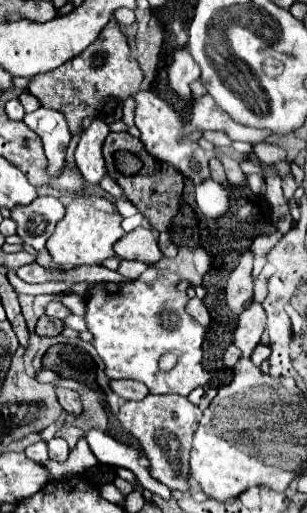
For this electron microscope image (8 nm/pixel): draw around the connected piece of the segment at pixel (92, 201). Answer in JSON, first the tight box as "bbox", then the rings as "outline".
{"bbox":[46,196,124,268],"outline":[[[76,196],[68,206],[64,218],[56,224],[52,238],[46,248],[52,254],[52,262],[58,268],[74,268],[82,264],[100,264],[102,260],[114,256],[114,242],[124,236],[122,216],[118,214],[112,200],[102,196]]]}

